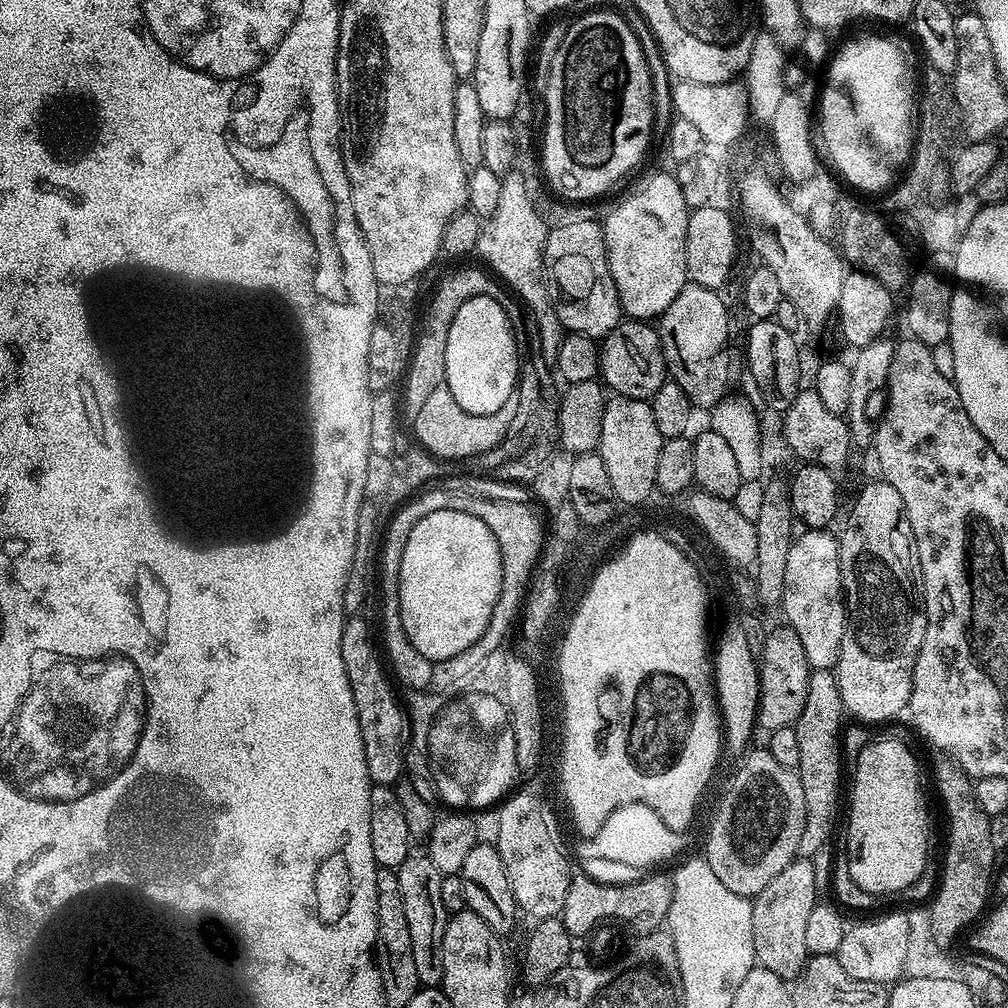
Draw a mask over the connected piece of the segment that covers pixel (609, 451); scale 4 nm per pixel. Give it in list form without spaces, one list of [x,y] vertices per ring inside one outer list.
[[[616,396],[605,403],[598,451],[602,466],[606,466],[610,486],[614,486],[614,494],[621,505],[640,504],[651,492],[653,495],[657,491],[658,450],[662,450],[664,441],[664,436],[658,434],[649,401]]]

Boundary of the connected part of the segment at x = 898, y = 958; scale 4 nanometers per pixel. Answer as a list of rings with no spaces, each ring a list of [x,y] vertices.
[[[907,911],[888,912],[877,920],[864,920],[861,924],[845,927],[842,946],[838,946],[836,961],[850,974],[850,978],[862,978],[862,982],[878,982],[889,986],[905,975],[909,949],[910,922]]]

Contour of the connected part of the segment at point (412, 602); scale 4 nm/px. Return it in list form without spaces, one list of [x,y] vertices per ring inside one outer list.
[[[434,510],[434,514],[426,514],[426,518],[422,518],[422,522],[418,522],[418,526],[414,526],[414,530],[410,530],[410,538],[406,538],[406,548],[402,550],[400,621],[406,630],[406,638],[410,638],[414,650],[428,662],[442,661],[462,654],[467,647],[479,640],[479,636],[485,630],[487,622],[490,620],[491,610],[494,608],[494,602],[498,599],[501,585],[502,558],[498,550],[498,542],[494,538],[494,534],[490,534],[490,526],[486,526],[486,522],[482,522],[482,518],[474,518],[474,514],[466,514],[462,510]]]

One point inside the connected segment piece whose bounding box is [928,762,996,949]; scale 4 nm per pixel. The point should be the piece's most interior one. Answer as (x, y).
(965, 879)

